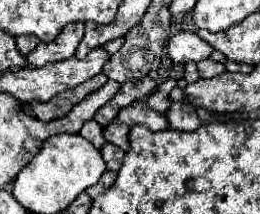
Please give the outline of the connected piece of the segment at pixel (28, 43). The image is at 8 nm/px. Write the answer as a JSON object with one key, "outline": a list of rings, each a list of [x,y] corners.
{"outline":[[[18,36],[16,38],[16,46],[18,46],[18,52],[22,54],[22,56],[26,56],[28,52],[32,52],[36,46],[38,46],[38,38],[34,38],[34,36]]]}

